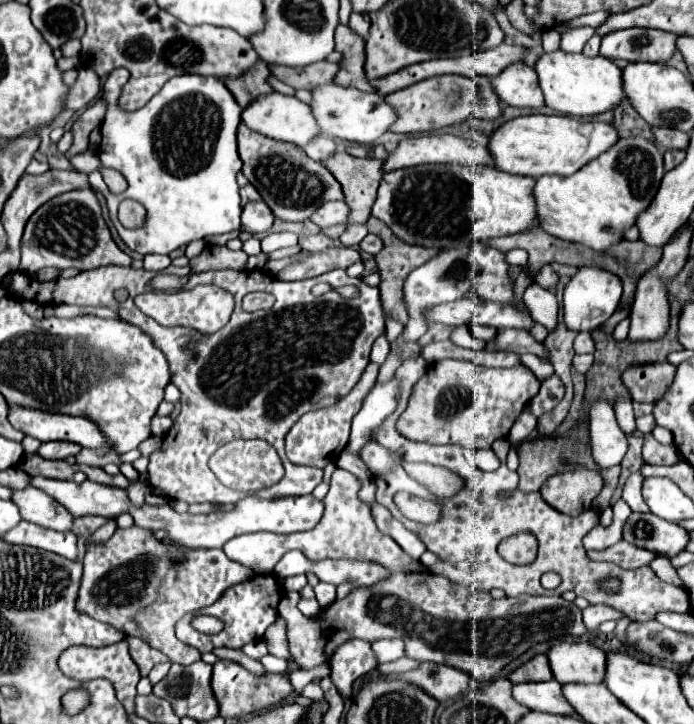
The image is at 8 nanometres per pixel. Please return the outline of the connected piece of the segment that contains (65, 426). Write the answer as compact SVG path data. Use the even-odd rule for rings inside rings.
M8 405L8 421L22 433L46 441L72 441L90 449L108 449L106 437L86 417L72 417L62 413L44 413L38 409L18 409Z

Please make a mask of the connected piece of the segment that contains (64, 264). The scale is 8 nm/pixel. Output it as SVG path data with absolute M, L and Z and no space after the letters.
M78 189L64 195L58 195L44 203L26 223L22 235L22 265L20 269L28 275L34 275L44 267L68 269L76 267L80 271L96 269L104 265L130 265L132 259L118 249L110 229L102 217L100 203L92 189Z

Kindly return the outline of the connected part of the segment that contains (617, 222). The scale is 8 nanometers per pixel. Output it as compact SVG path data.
M642 137L618 139L612 149L600 153L584 169L568 177L544 175L536 179L534 201L538 225L554 237L588 245L600 253L618 243L622 231L636 223L638 213L650 205L662 177L662 151L652 141Z

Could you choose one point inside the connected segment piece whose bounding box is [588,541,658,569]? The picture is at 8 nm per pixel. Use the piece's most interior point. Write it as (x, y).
(628, 556)

